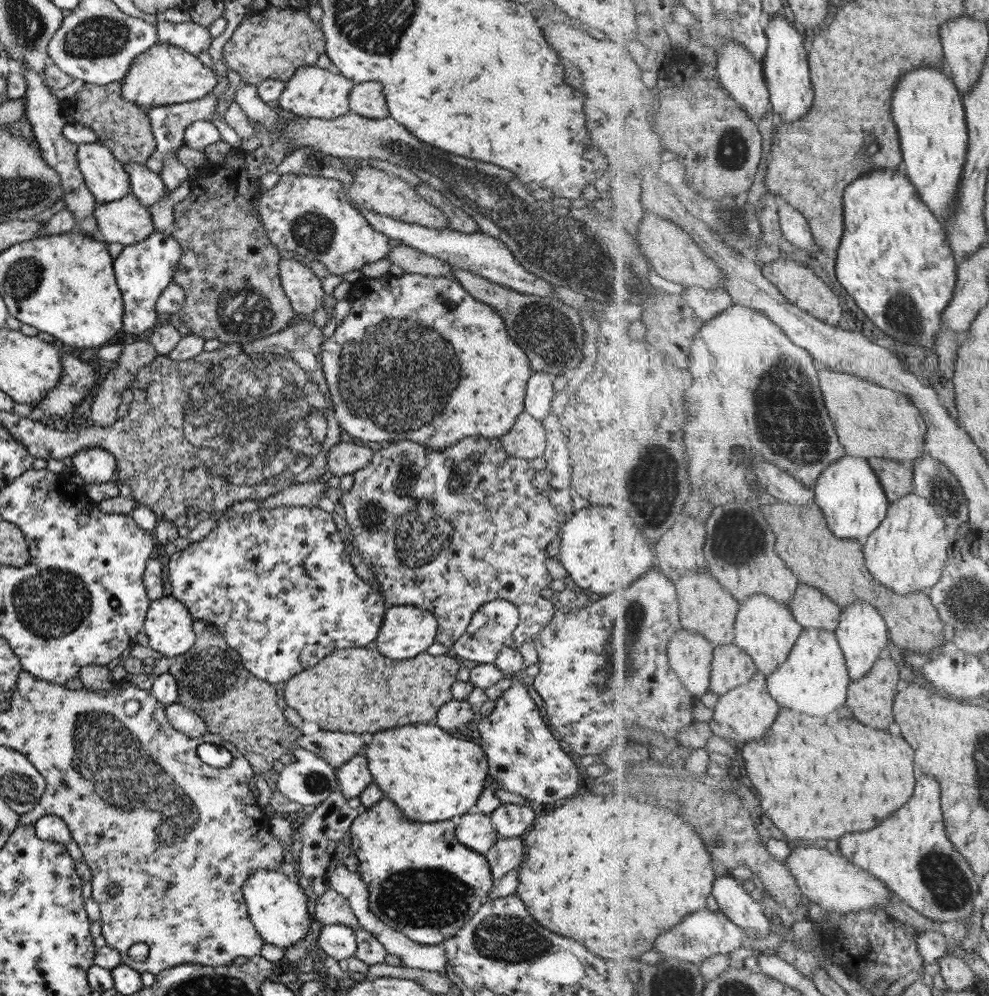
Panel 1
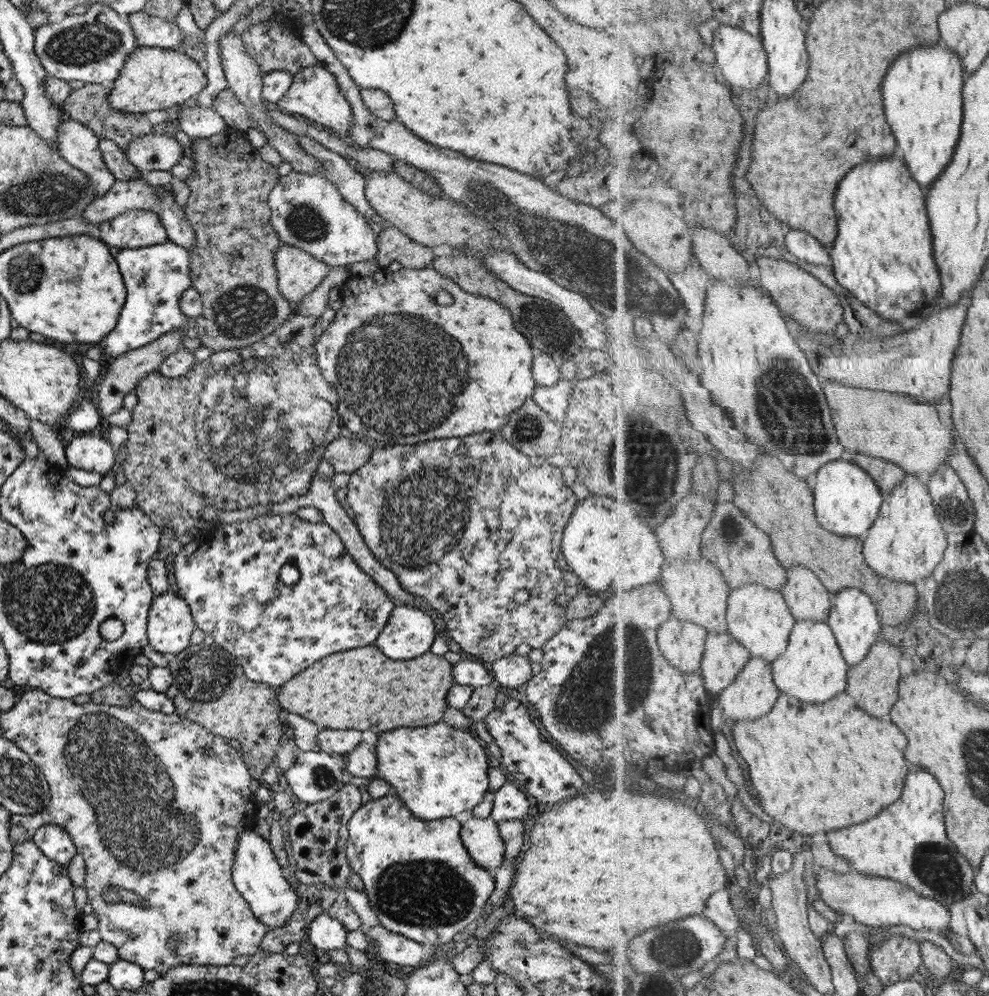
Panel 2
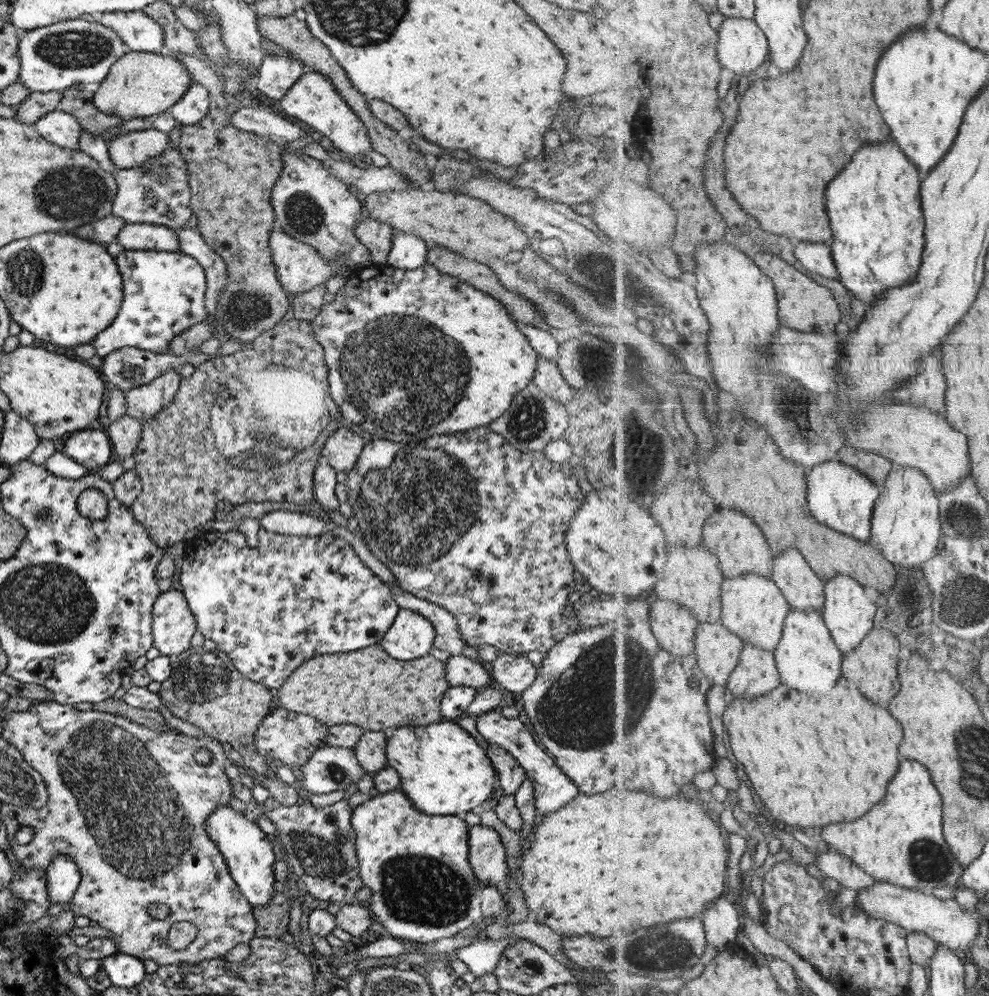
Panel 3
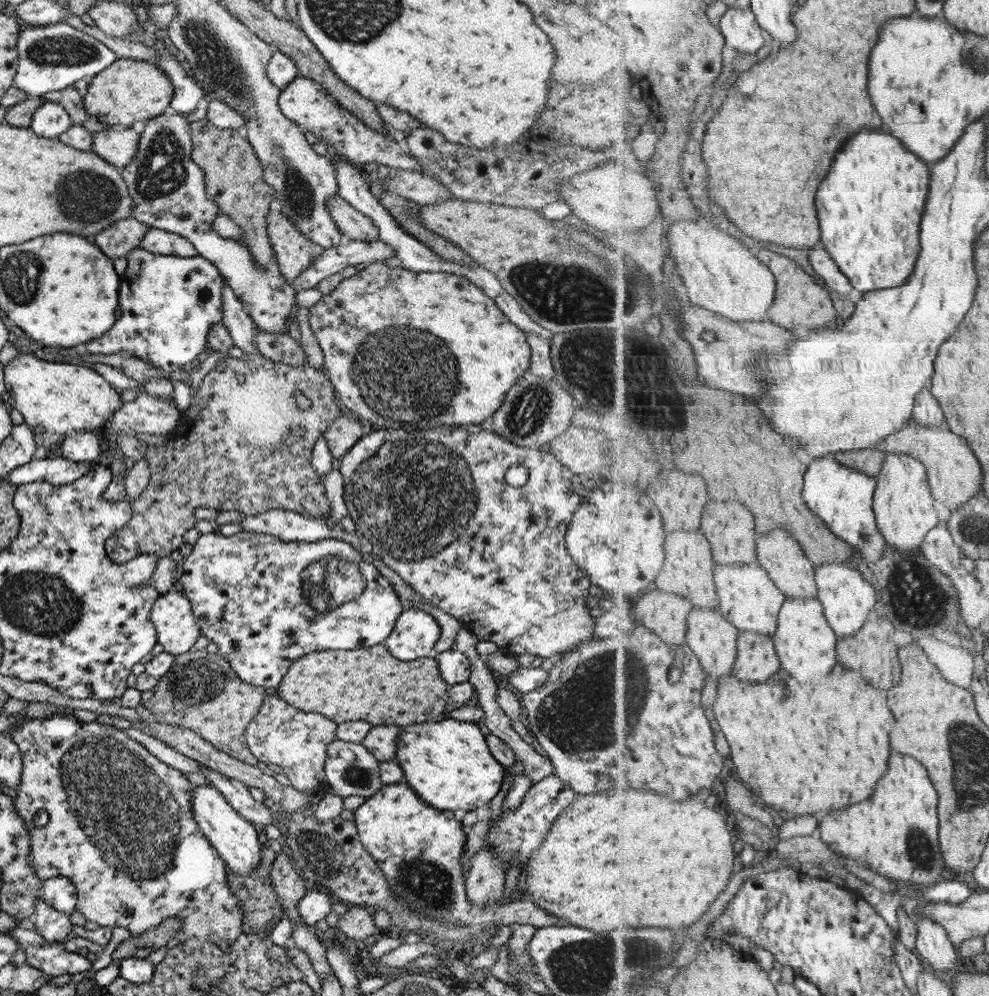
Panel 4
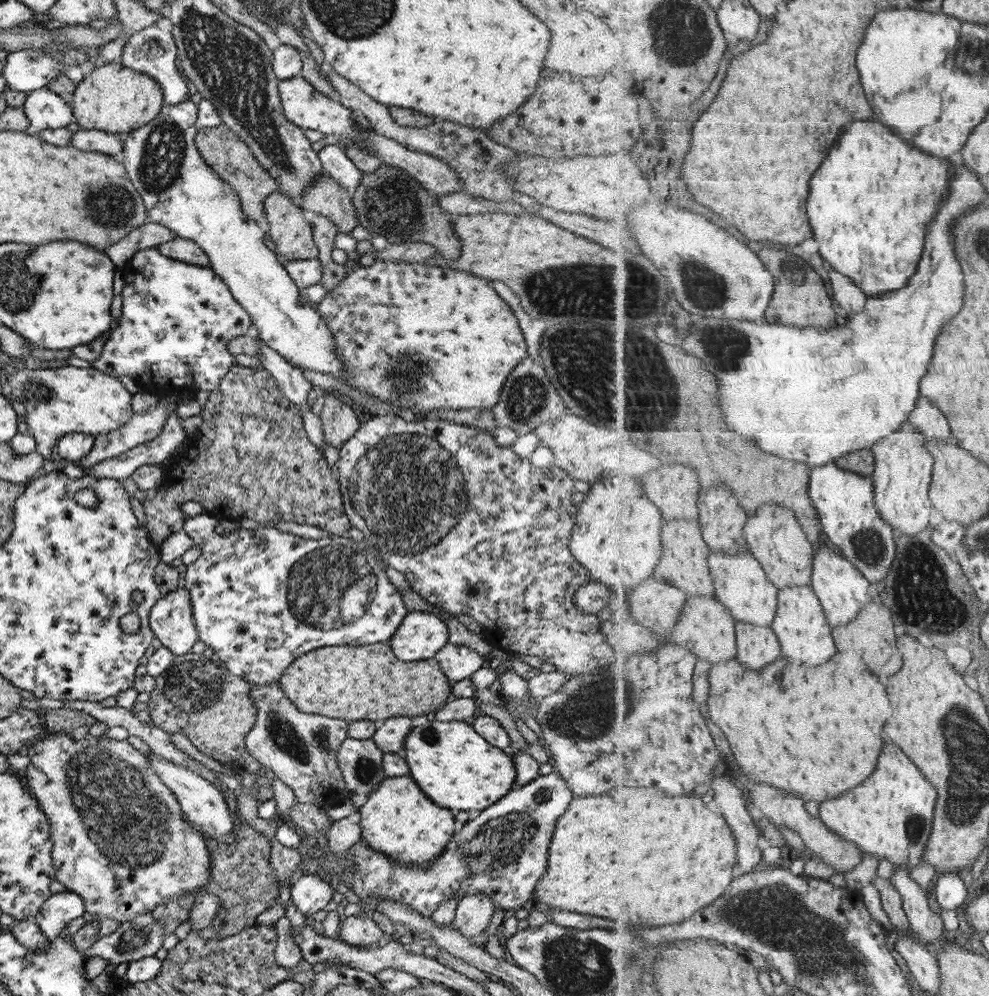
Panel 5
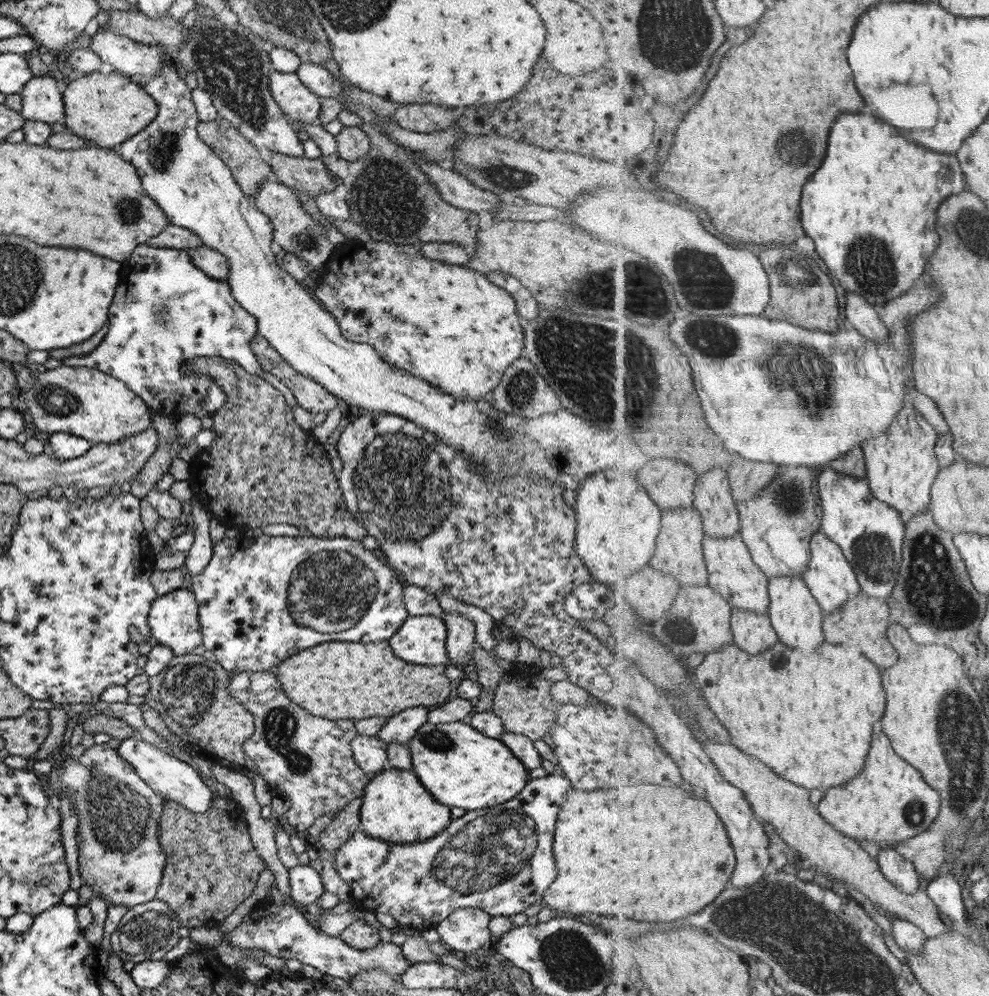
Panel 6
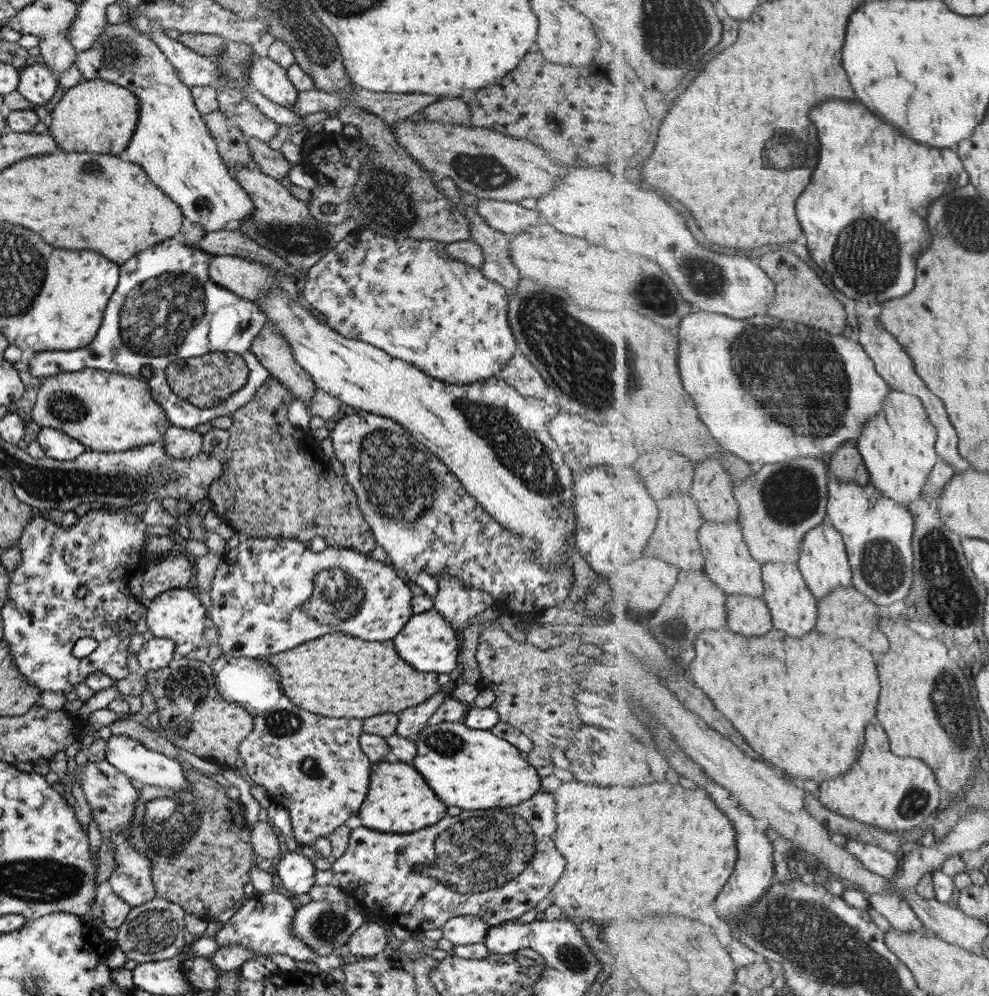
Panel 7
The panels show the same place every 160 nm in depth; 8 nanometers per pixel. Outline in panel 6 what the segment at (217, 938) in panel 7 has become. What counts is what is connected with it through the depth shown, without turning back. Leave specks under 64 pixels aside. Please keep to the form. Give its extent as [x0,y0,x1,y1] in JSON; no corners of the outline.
[224,901,409,979]

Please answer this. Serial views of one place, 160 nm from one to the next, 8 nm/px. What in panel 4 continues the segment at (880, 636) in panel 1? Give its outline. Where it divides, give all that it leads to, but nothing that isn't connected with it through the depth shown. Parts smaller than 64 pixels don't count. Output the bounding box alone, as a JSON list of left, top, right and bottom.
[816,561,877,638]

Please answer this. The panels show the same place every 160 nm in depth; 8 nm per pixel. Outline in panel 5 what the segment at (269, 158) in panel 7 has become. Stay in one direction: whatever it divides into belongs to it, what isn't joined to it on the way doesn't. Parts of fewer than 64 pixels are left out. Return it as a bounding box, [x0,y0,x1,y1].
[299,172,358,235]

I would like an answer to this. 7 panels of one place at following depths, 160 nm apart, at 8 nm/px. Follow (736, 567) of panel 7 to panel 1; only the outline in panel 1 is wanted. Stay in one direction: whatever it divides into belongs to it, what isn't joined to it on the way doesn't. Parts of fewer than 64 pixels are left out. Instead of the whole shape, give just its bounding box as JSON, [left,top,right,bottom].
[734,594,804,676]

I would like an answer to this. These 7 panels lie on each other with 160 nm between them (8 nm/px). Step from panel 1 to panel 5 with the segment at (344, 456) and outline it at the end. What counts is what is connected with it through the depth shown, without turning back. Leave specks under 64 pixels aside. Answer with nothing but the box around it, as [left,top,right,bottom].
[319,394,359,449]

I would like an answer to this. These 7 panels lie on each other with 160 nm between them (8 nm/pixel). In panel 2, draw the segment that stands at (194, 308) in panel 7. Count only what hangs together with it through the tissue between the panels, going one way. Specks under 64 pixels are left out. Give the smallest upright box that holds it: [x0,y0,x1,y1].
[99,242,192,358]

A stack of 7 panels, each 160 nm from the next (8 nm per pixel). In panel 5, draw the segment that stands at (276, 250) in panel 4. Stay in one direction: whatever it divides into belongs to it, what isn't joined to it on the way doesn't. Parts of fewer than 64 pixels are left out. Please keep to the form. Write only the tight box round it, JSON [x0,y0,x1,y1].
[263,190,317,260]

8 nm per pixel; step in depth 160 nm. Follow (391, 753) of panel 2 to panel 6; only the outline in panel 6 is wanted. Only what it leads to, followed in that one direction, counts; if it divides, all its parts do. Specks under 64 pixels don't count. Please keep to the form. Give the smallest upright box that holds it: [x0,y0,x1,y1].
[407,721,529,811]

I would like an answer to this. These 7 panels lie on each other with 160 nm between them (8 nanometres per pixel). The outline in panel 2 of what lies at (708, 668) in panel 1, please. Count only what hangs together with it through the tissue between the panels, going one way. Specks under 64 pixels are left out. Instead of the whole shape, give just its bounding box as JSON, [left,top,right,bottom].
[659,615,708,674]

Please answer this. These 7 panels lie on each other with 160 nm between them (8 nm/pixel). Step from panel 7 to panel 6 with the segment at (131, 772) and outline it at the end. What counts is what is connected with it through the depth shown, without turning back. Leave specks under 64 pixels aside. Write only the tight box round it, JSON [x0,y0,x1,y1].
[116,737,215,815]

